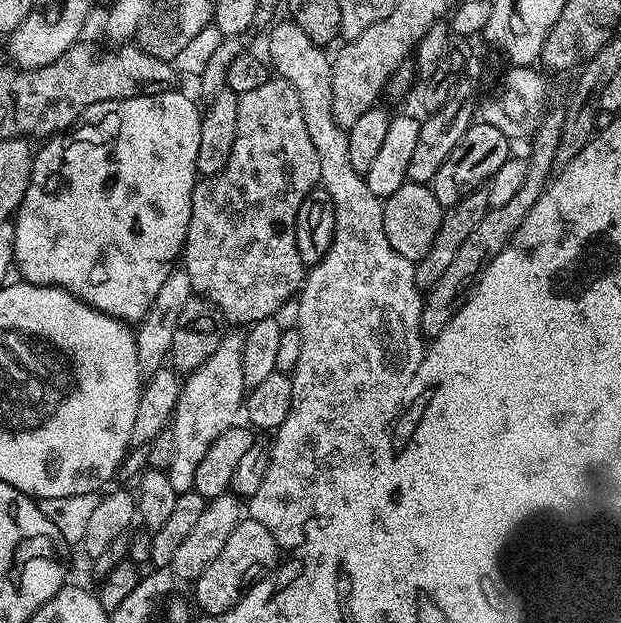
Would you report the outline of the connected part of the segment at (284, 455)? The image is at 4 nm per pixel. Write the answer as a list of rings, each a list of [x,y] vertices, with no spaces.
[[[292,22],[286,24],[277,24],[269,32],[269,56],[267,55],[268,63],[271,65],[272,71],[278,77],[287,82],[291,82],[291,86],[299,94],[299,106],[303,106],[303,122],[307,125],[307,134],[311,134],[311,143],[315,145],[315,154],[319,154],[319,174],[321,175],[320,187],[327,190],[327,194],[331,194],[331,202],[335,206],[335,234],[331,242],[331,250],[327,250],[327,254],[319,261],[318,264],[312,265],[308,269],[305,283],[299,289],[299,299],[297,304],[297,320],[295,326],[299,330],[299,334],[303,338],[303,350],[299,353],[299,362],[293,368],[291,377],[293,385],[291,386],[291,402],[290,409],[287,411],[287,418],[283,419],[283,424],[278,426],[276,431],[272,433],[273,445],[268,445],[269,465],[265,470],[263,482],[259,482],[259,490],[255,490],[255,494],[248,497],[247,512],[255,522],[259,522],[259,526],[267,526],[267,530],[271,530],[271,538],[275,538],[278,549],[296,550],[299,545],[305,540],[305,528],[318,515],[317,507],[321,504],[321,495],[329,488],[329,472],[325,469],[325,459],[328,456],[336,454],[340,448],[361,448],[365,444],[365,439],[372,432],[381,432],[390,427],[394,423],[395,417],[402,411],[403,401],[406,399],[405,391],[411,382],[411,378],[415,378],[415,370],[419,370],[421,360],[425,356],[427,347],[426,337],[421,331],[421,305],[423,303],[422,289],[418,288],[415,282],[415,264],[414,261],[403,258],[399,253],[391,248],[391,243],[387,240],[387,234],[384,233],[384,210],[382,208],[382,197],[371,194],[371,190],[367,186],[364,175],[355,170],[355,165],[351,162],[351,153],[347,142],[349,141],[349,133],[346,129],[338,124],[335,114],[333,113],[333,99],[331,98],[331,56],[322,45],[311,42],[311,38],[307,38],[307,34],[303,34],[303,30],[299,30],[299,26]]]

